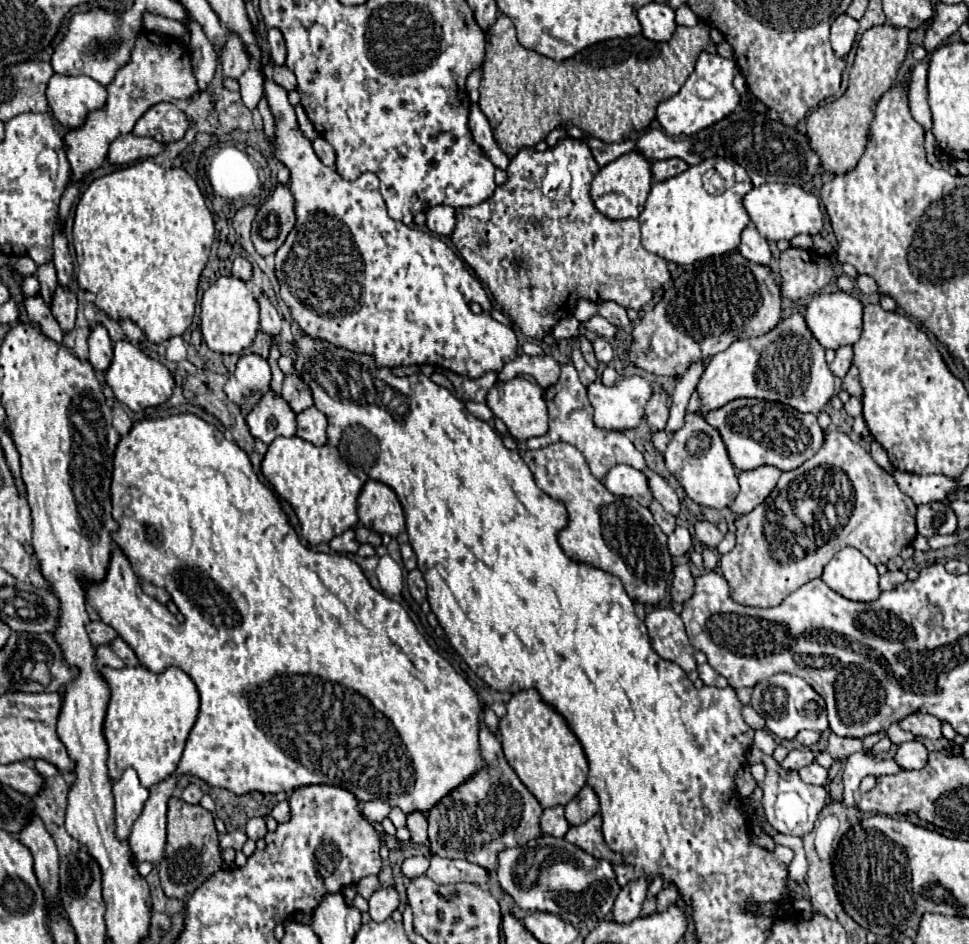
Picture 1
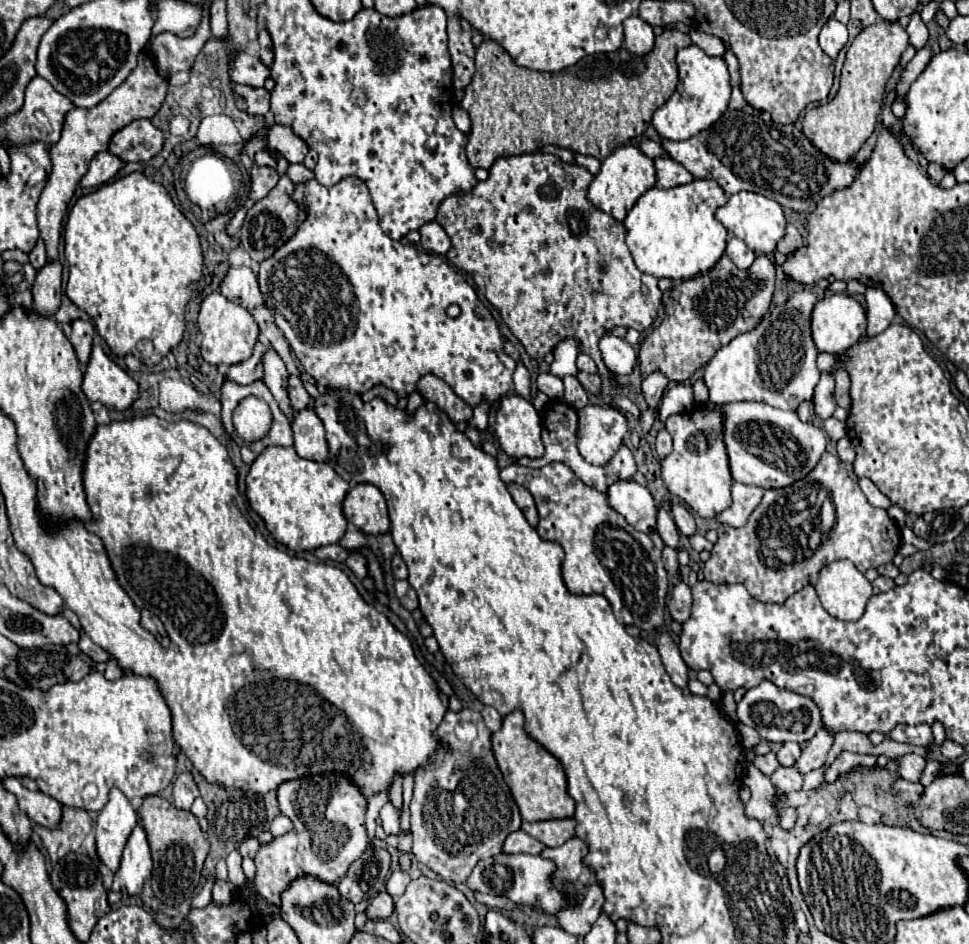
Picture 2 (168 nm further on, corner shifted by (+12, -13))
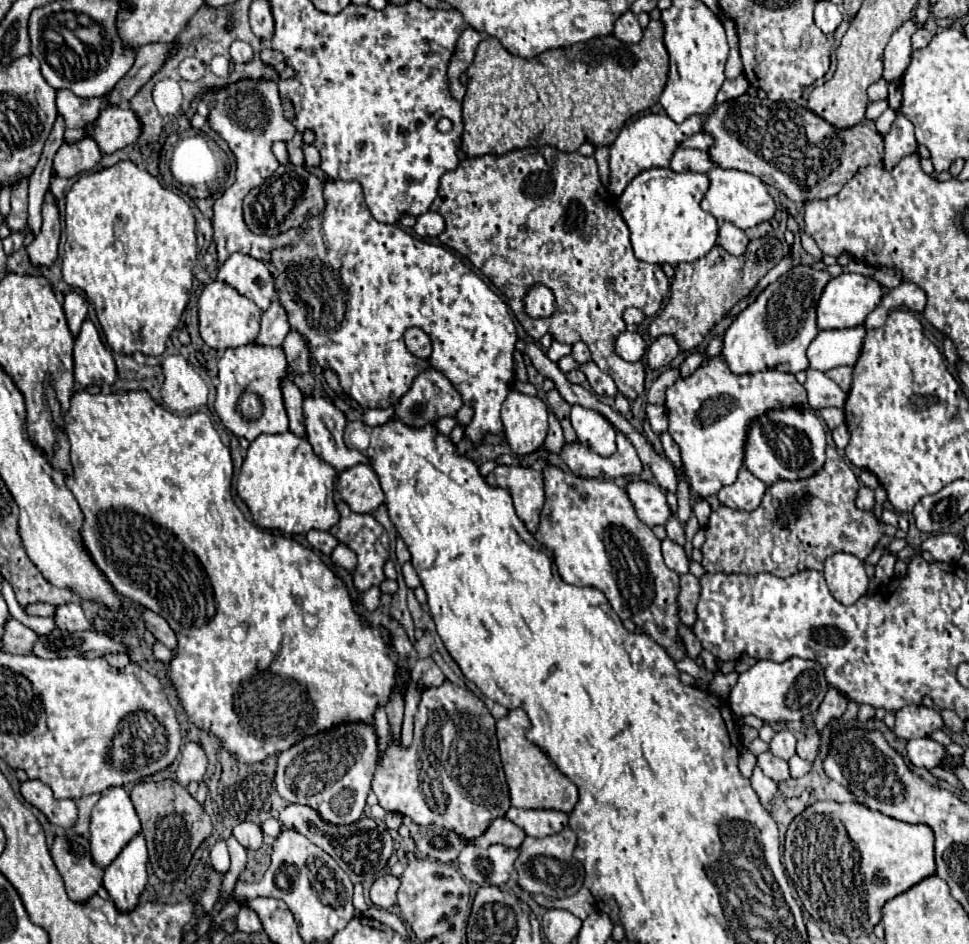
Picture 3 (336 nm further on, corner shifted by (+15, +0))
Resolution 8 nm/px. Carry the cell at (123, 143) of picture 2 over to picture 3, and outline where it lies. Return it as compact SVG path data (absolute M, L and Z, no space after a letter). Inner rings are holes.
M111 106L101 112L89 136L99 144L103 154L113 154L141 136L141 118L125 106Z

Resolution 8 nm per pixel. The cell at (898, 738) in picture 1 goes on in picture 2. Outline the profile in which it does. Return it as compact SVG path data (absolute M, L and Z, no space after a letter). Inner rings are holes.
M842 751L836 761L824 771L824 781L826 783L832 783L836 781L836 775L848 771L852 765L874 765L876 763L876 757L872 755L854 755L850 751Z

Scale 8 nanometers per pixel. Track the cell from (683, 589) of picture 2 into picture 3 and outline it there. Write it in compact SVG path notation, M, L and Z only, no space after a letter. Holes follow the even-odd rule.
M681 574L677 604L679 604L679 620L685 626L693 626L695 622L695 604L699 600L699 580L693 574Z

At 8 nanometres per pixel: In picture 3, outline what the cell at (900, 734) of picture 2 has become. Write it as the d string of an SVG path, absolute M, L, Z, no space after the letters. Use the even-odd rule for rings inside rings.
M905 706L895 714L895 732L905 738L925 738L933 730L943 728L943 720L937 710L929 710L925 706Z

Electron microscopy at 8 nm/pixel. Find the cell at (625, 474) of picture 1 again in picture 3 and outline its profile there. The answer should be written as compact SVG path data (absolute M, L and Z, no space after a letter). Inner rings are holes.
M631 480L625 486L625 492L637 512L637 518L647 526L665 524L671 516L671 510L665 500L665 492L659 486L653 486L643 480Z

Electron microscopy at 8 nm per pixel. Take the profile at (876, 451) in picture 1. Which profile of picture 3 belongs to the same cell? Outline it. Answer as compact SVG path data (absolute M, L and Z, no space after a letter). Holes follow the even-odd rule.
M863 484L863 486L859 488L857 508L861 508L861 510L869 510L869 508L873 508L873 504L875 504L875 490Z

